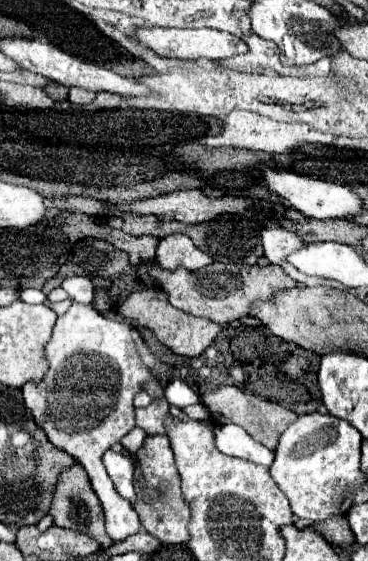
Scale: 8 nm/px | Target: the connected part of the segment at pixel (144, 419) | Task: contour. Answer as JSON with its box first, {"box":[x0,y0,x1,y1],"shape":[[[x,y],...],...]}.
{"box":[136,399,168,435],"shape":[[[164,399],[152,401],[152,407],[136,409],[136,425],[146,431],[146,435],[164,433],[164,417],[168,415],[168,403]]]}

